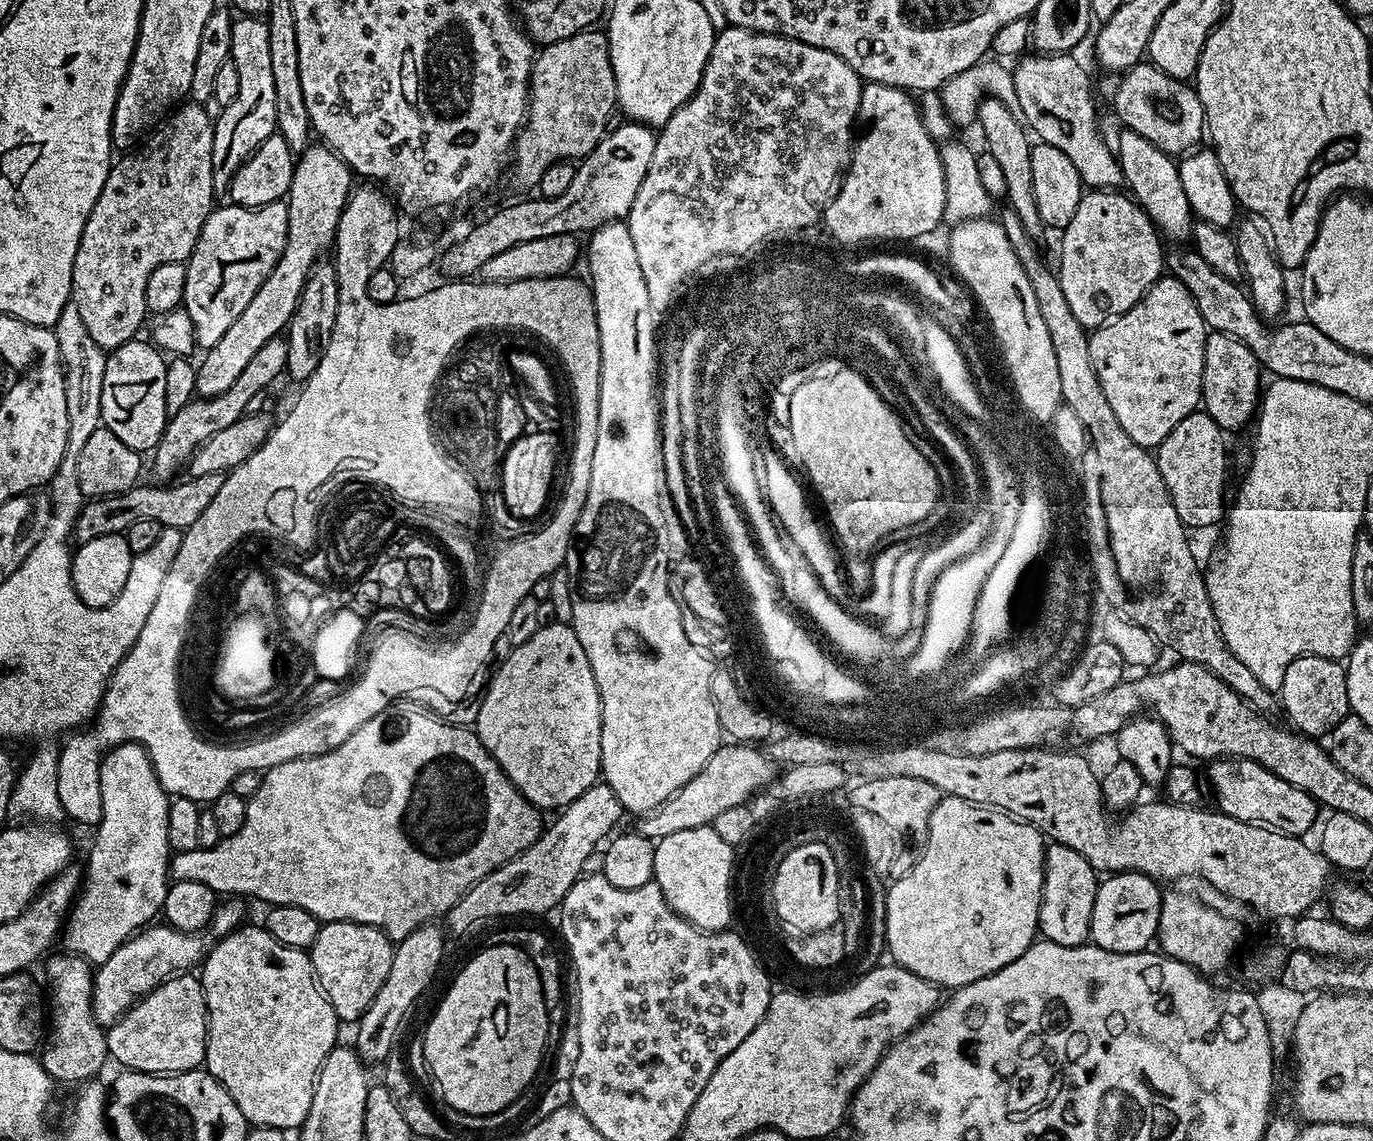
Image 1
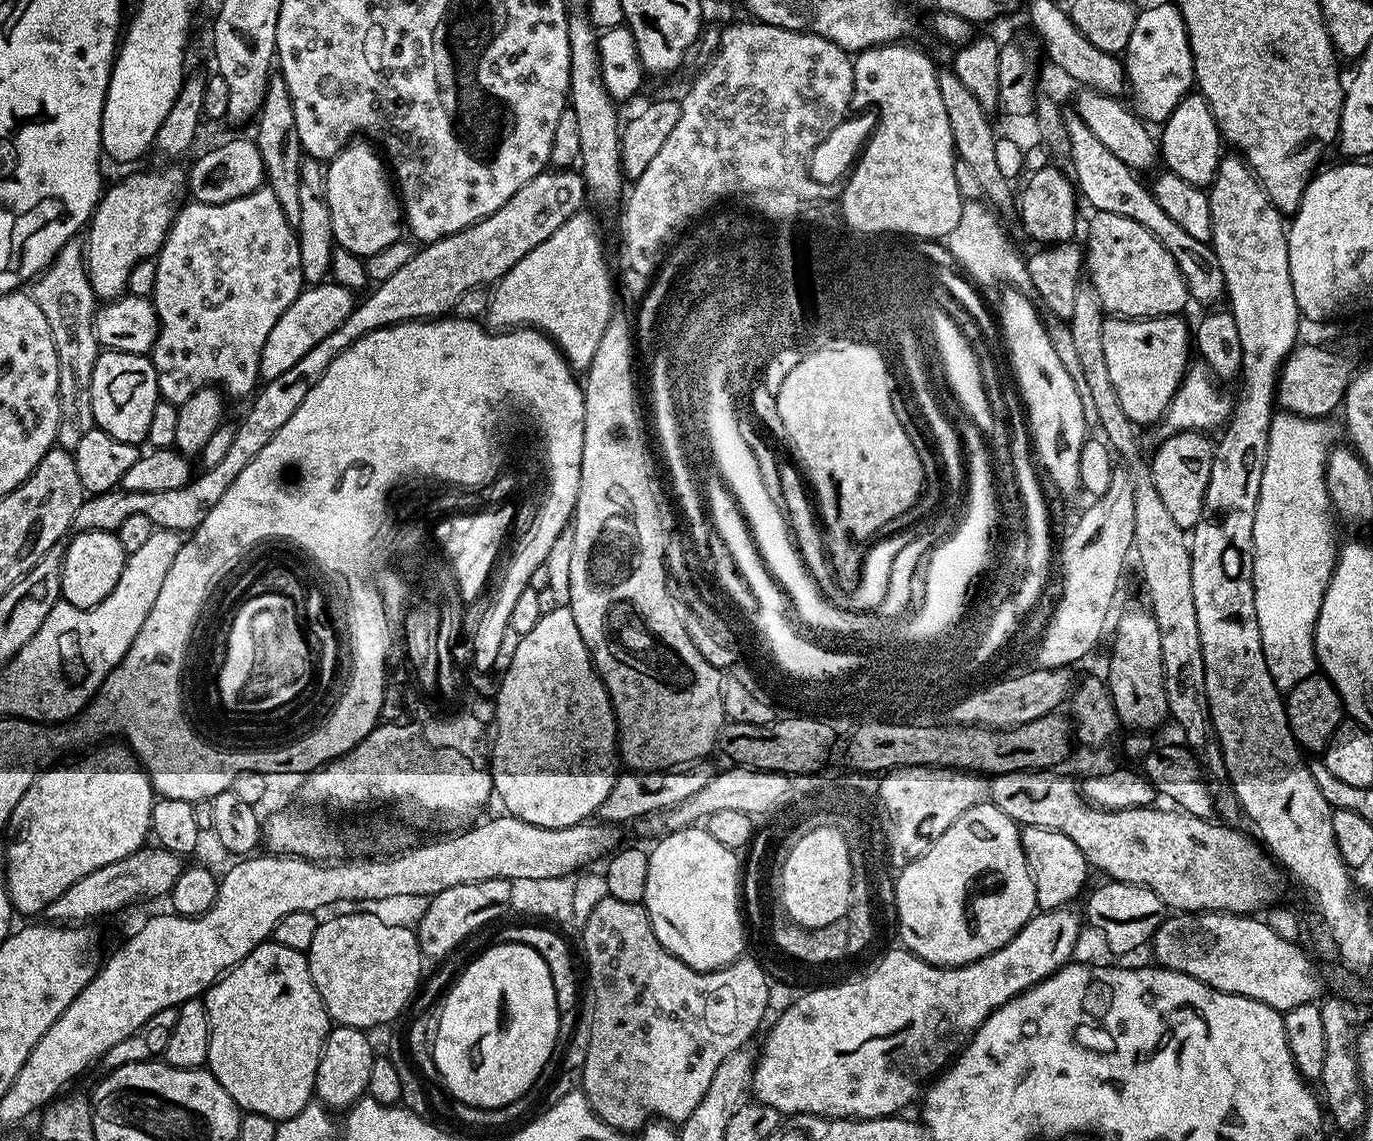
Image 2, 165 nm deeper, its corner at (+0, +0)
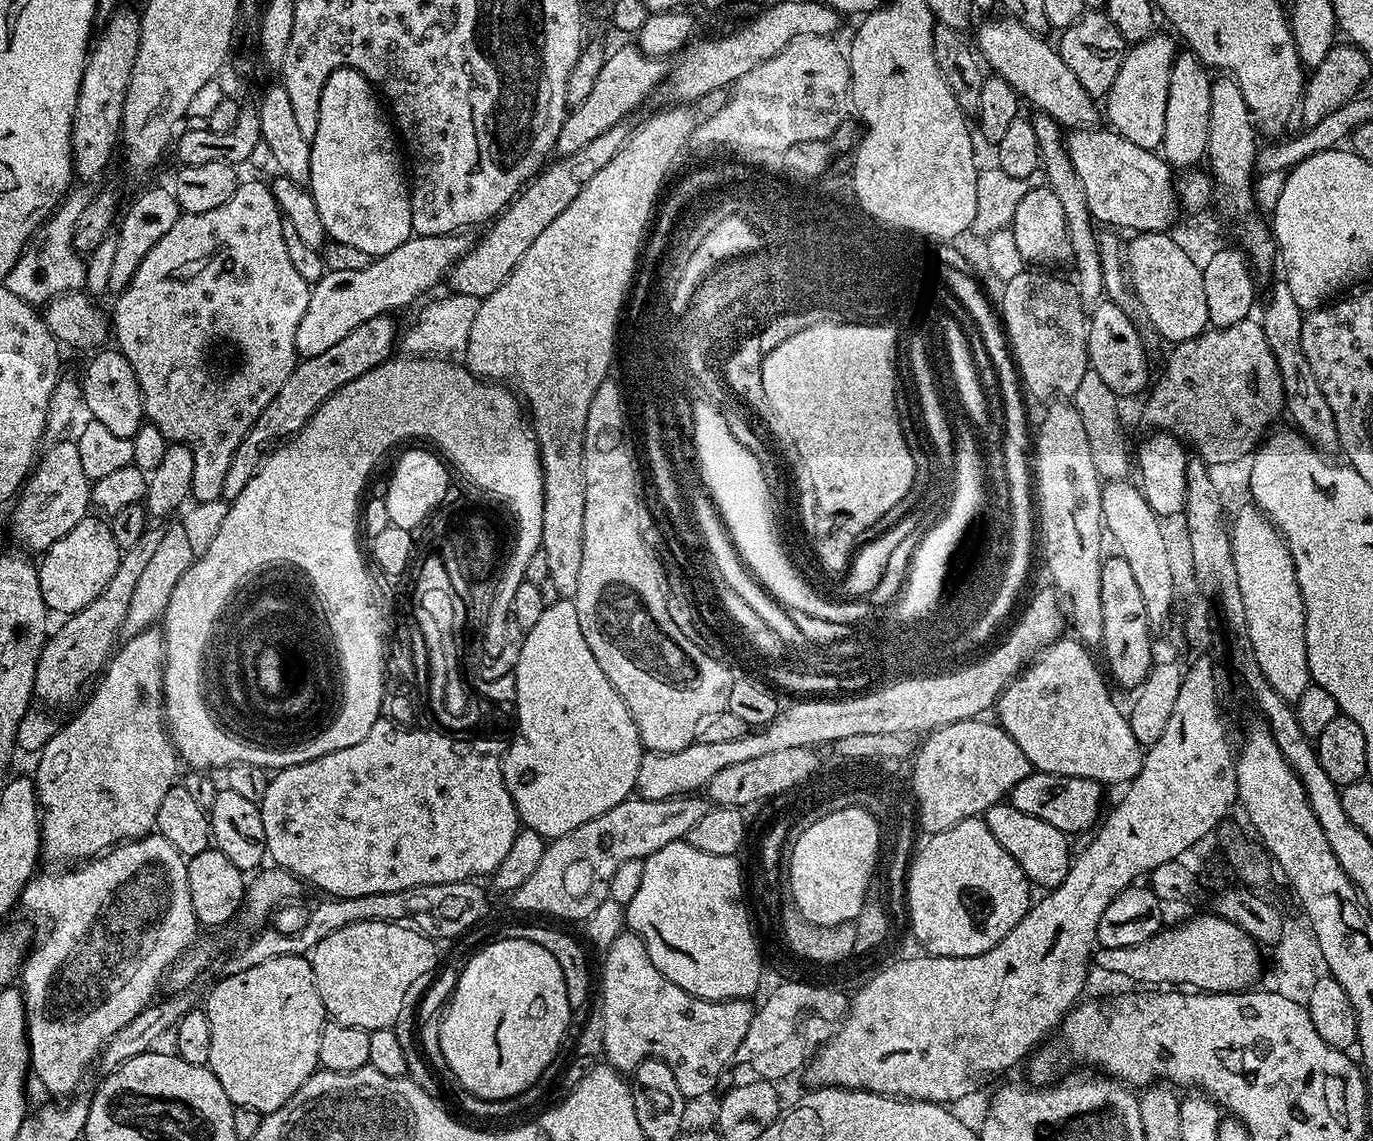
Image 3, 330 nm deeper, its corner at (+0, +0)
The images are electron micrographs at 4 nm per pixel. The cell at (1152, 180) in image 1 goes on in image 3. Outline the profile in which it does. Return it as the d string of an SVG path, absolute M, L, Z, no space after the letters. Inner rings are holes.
M1011 18L988 20L976 32L975 47L983 63L997 76L1001 76L1025 101L1036 107L1037 113L1054 118L1068 130L1096 126L1101 123L1102 112L1096 109L1097 101L1074 78L1070 66L1062 62L1059 51L1052 48L1037 33Z

